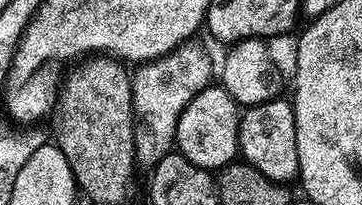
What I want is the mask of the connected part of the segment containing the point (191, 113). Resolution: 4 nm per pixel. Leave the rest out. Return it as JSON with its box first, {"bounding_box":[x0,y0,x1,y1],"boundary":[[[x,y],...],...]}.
{"bounding_box":[176,84,242,171],"boundary":[[[210,84],[208,89],[199,91],[191,103],[179,115],[176,152],[182,153],[191,163],[210,171],[220,171],[226,165],[234,164],[239,157],[239,127],[242,110],[232,95],[220,84]]]}

